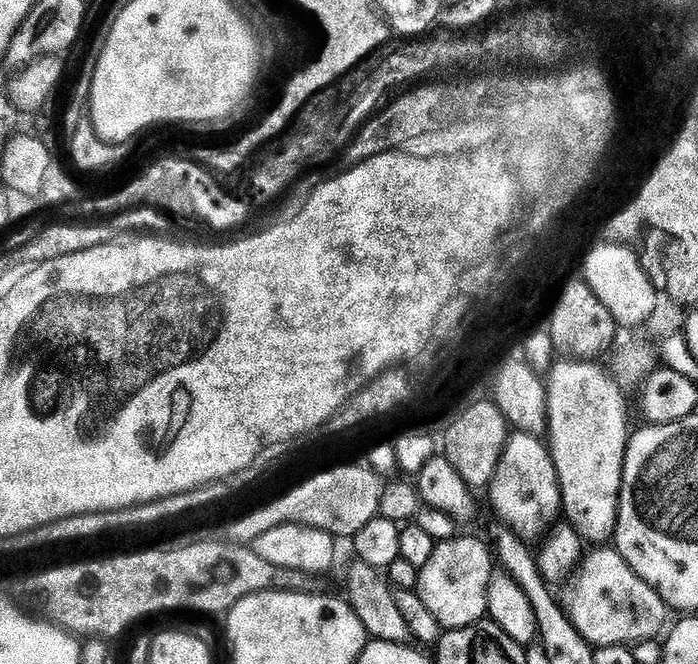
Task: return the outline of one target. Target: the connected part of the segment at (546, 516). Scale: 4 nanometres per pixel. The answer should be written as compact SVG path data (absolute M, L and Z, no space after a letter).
M513 431L490 485L492 504L497 514L504 519L507 527L528 542L532 542L535 536L543 537L553 527L557 519L555 516L559 517L562 512L560 480L556 476L549 445L540 439L539 435L530 432Z

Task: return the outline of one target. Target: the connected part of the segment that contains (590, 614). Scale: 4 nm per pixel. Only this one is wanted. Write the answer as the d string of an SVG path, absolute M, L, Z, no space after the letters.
M596 546L581 559L570 582L572 585L562 592L562 604L566 609L572 625L580 631L582 638L596 648L614 648L631 646L641 642L652 642L669 627L670 609L652 587L644 581L631 566L625 562L620 553L612 546Z

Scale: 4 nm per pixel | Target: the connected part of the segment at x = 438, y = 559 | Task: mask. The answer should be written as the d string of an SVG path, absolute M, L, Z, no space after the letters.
M460 534L437 543L430 562L420 569L418 591L422 602L426 602L434 618L438 618L441 629L465 628L481 623L488 616L488 587L493 575L493 549L472 536Z

